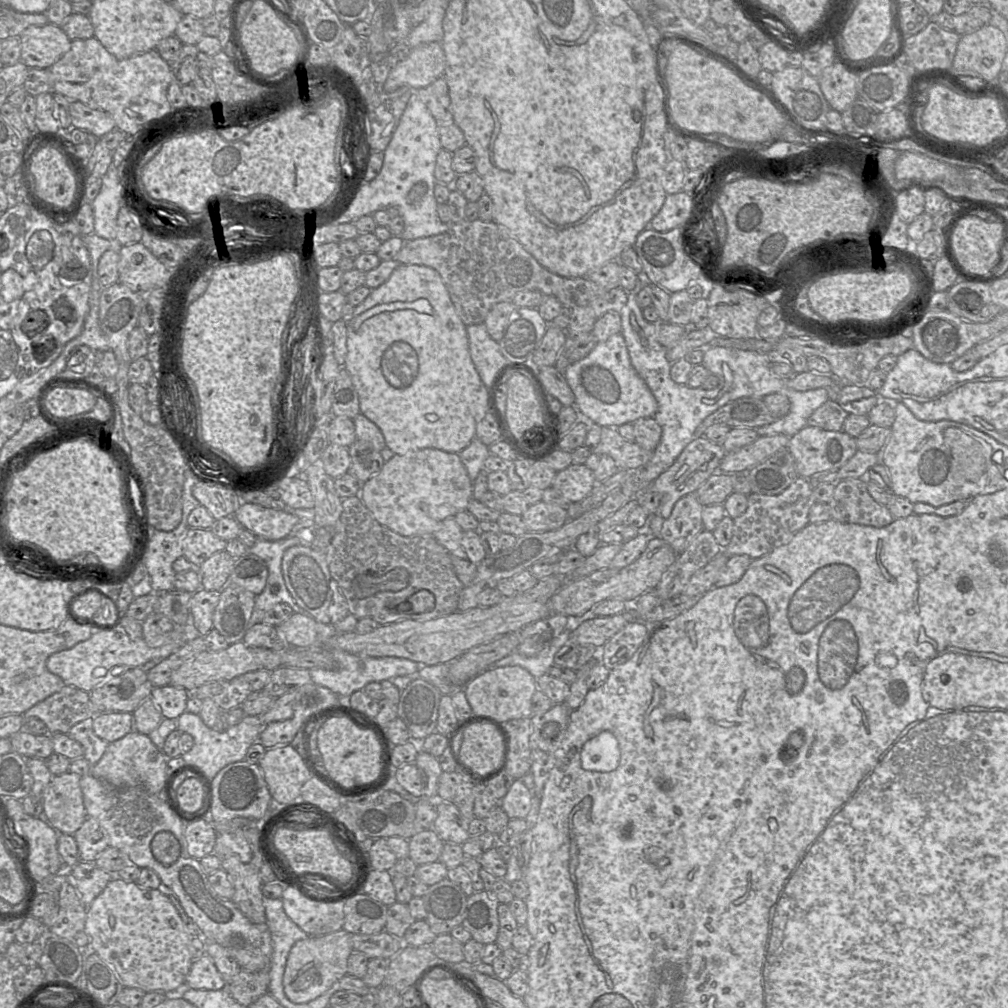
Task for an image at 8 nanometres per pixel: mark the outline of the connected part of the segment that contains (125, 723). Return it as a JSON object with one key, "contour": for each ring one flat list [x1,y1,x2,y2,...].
{"contour":[[102,712,93,717,93,731,108,743,121,739,134,730,130,712]]}

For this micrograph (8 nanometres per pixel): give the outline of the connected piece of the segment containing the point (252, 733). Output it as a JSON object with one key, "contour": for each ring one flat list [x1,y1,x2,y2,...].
{"contour":[[185,711,177,718,177,730,190,734,194,739,191,750,181,757,186,763,197,765,210,779,225,766,245,760,249,747,259,740,262,729,263,721,259,716,245,715,241,722,224,731,217,731,205,725,199,714]]}

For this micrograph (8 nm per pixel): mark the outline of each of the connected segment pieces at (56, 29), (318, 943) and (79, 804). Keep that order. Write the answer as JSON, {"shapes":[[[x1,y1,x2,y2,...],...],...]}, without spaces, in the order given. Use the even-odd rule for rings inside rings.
{"shapes":[[[29,26,20,35,20,61,28,68,50,69,71,47,61,26]],[[341,929,323,936,309,936,297,941,290,949,283,974,283,989,293,1003,310,1002,324,994,344,975,352,953,351,934]],[[72,772,53,776,42,795,45,821,58,833,74,835,87,819,80,780,81,776]]]}

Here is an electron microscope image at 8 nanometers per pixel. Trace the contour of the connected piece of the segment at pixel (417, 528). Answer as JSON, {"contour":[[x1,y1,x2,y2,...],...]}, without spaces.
{"contour":[[424,449,394,455,381,470,363,483,358,493,374,519,405,536,433,536,441,523,467,510,472,498,472,484,458,453]]}

